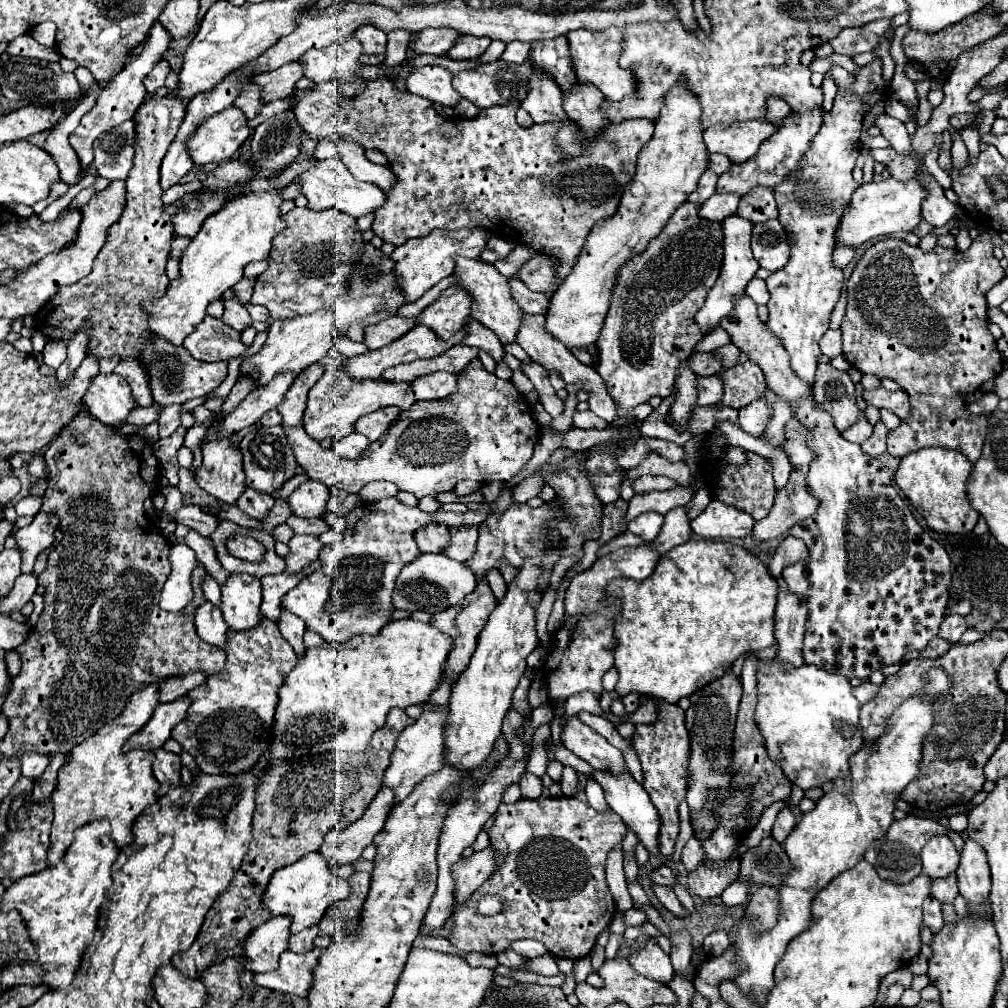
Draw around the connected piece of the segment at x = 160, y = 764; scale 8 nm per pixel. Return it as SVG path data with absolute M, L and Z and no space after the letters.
M164 748L156 750L152 770L154 770L156 780L160 782L160 790L158 790L160 796L164 796L168 792L168 788L174 788L180 784L180 768L182 768L182 764L180 764L178 754L166 752Z

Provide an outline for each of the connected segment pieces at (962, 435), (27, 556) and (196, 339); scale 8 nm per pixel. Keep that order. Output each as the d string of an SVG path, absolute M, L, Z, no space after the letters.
M982 234L978 236L972 246L966 250L966 252L958 252L958 250L948 250L936 246L934 250L930 252L922 252L918 246L908 246L904 240L900 238L886 238L886 240L878 240L874 246L870 246L864 256L858 260L848 284L846 284L846 292L848 292L848 308L846 308L846 316L842 320L842 354L844 358L856 368L860 370L862 374L872 374L872 376L878 376L880 380L884 378L892 378L894 382L900 384L900 388L910 396L910 402L912 402L912 416L902 420L902 424L892 430L888 434L888 454L896 456L896 458L902 458L910 452L916 452L920 448L926 448L926 446L940 446L940 448L950 448L950 450L958 450L962 452L970 462L976 462L980 458L980 452L982 452L982 446L984 446L984 438L988 434L988 420L982 418L982 416L976 416L972 414L970 410L966 410L966 398L968 394L972 394L974 390L978 390L988 378L994 378L1002 372L1004 364L1002 364L1002 356L996 348L996 340L992 338L992 334L988 332L988 304L986 304L986 292L998 284L1000 280L1004 278L1004 270L998 262L998 258L992 254L992 244L990 244L990 238L988 234Z
M38 512L38 514L34 516L34 520L32 520L30 526L20 528L20 530L16 532L16 542L20 544L20 548L24 548L24 552L22 552L22 572L24 572L24 574L30 574L30 572L33 571L36 556L38 556L40 552L44 552L44 550L54 542L54 530L56 530L56 528L58 528L58 518L56 518L56 516L50 516L50 514L46 514L46 512Z
M206 316L190 336L184 340L184 348L198 360L230 360L244 356L248 352L248 346L242 342L242 334L228 324L222 322L222 318Z

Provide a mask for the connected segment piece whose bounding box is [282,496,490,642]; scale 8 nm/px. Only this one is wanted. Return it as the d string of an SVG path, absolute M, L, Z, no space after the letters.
M396 496L358 504L346 516L342 542L320 550L322 568L308 574L296 588L286 592L282 596L282 608L300 616L306 622L306 628L314 630L328 642L348 642L360 634L380 634L380 630L392 620L392 592L398 574L420 554L414 532L430 522L446 524L448 528L466 524L480 526L488 514L488 502L480 504L478 510L468 510L464 514L446 510L422 512L420 508L402 504Z

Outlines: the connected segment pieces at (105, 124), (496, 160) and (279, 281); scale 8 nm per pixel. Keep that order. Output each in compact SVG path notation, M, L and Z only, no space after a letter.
M156 22L154 28L152 28L150 34L148 34L144 46L140 48L140 52L134 54L132 60L124 66L124 70L122 70L118 76L114 76L114 80L110 80L110 84L106 86L106 90L100 92L96 106L94 106L88 114L82 116L80 126L76 128L76 132L70 134L70 144L72 144L72 148L76 150L76 154L78 154L80 162L82 162L82 168L88 168L88 164L92 162L92 158L94 158L92 142L94 142L102 132L106 132L106 130L110 130L110 128L122 124L124 120L134 118L134 112L140 108L142 100L146 100L146 96L148 96L148 92L146 92L142 80L152 72L152 68L158 64L158 60L164 58L164 54L166 54L168 48L170 48L170 42L172 42L172 36L166 32L166 28L164 28L160 22Z
M388 78L374 80L362 94L354 98L342 98L336 82L324 82L314 84L314 88L294 90L294 94L288 98L292 98L300 126L312 140L320 142L326 138L348 136L356 140L364 150L380 150L386 154L388 164L396 174L396 184L386 194L386 204L378 208L372 224L374 234L384 242L400 246L410 238L426 236L434 228L458 230L482 226L492 234L512 238L512 242L516 244L520 242L534 248L536 252L558 258L560 282L566 274L572 272L586 236L590 234L590 228L594 228L598 220L614 216L622 196L622 188L634 176L638 152L646 146L654 132L654 122L646 118L632 118L624 120L622 124L610 124L610 128L606 128L596 138L582 136L582 140L586 140L588 144L588 154L564 160L558 154L554 142L554 134L558 132L560 124L534 124L530 128L518 126L514 114L520 108L520 102L486 108L472 120L456 120L456 116L444 118L434 110L430 100L406 92L396 92L394 82Z
M294 208L286 214L286 228L274 238L270 266L256 278L252 304L262 304L270 310L272 320L286 320L312 310L330 308L332 302L346 294L346 278L352 262L362 250L362 234L356 220L336 208L314 212L310 208Z

